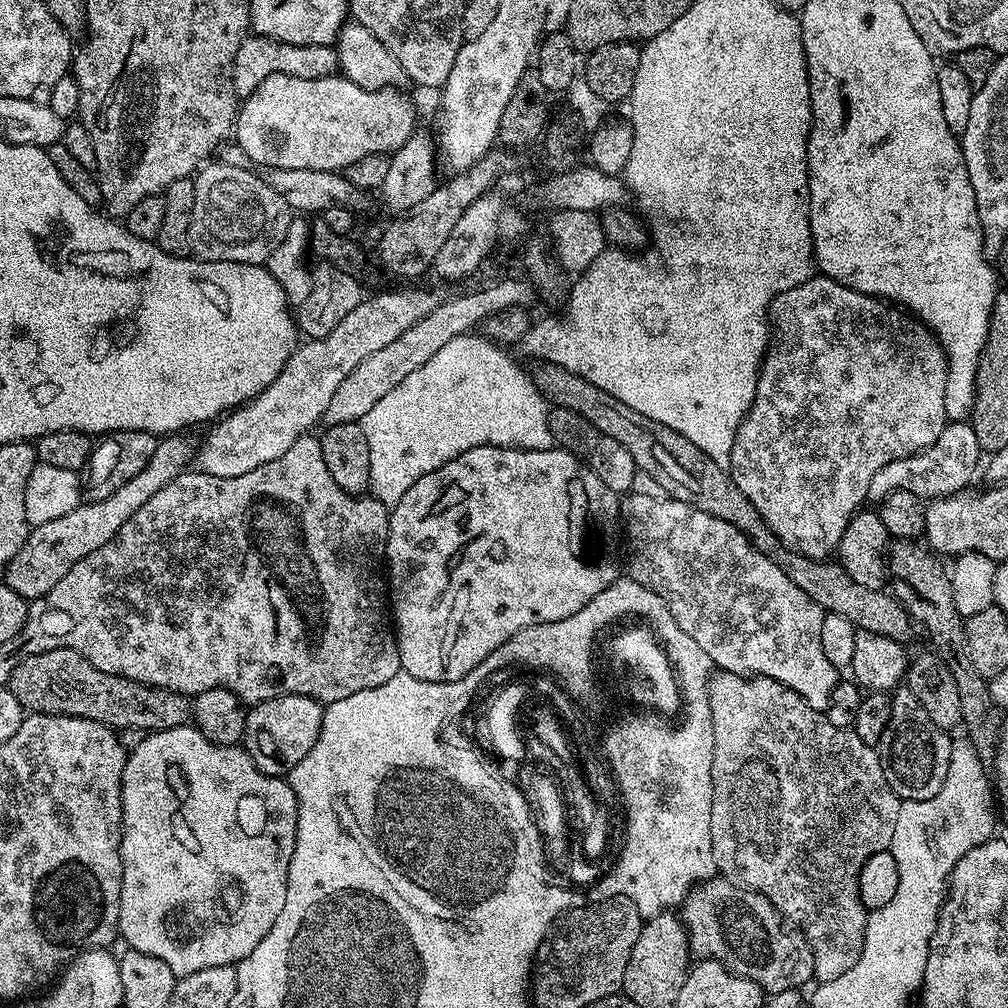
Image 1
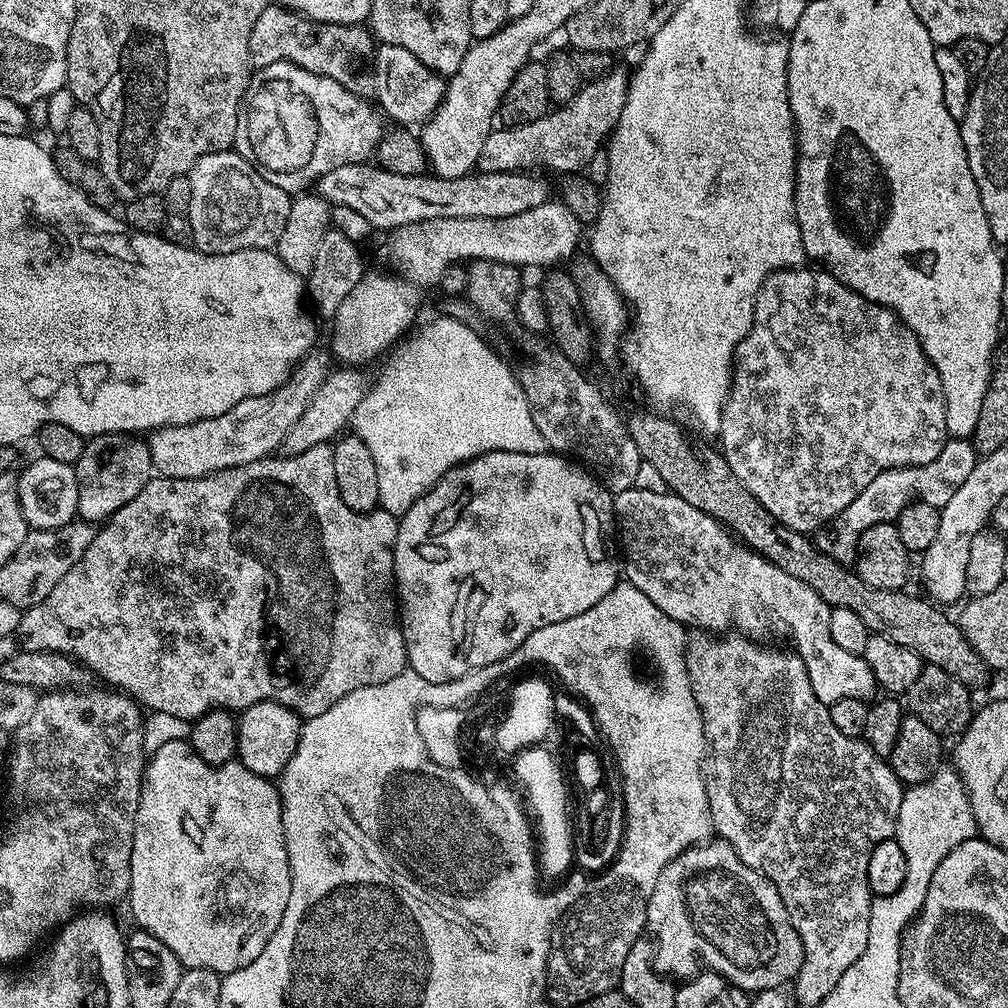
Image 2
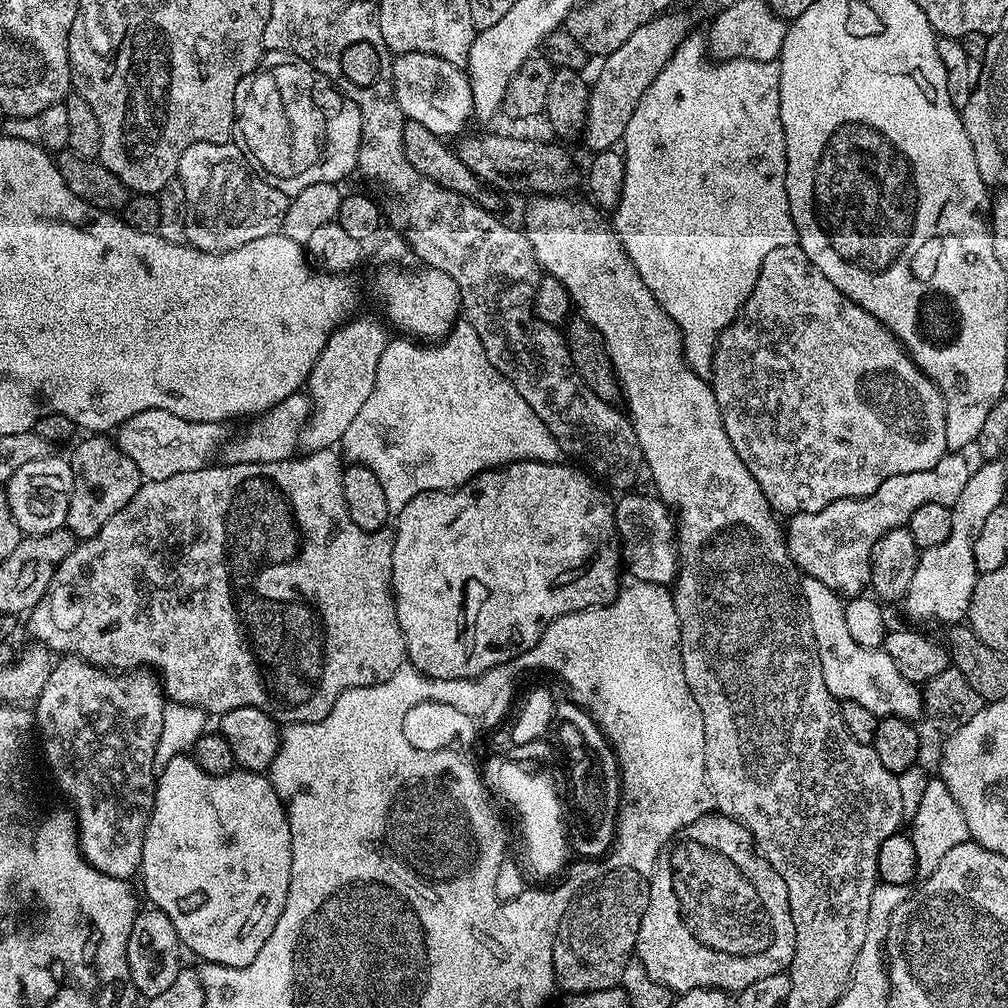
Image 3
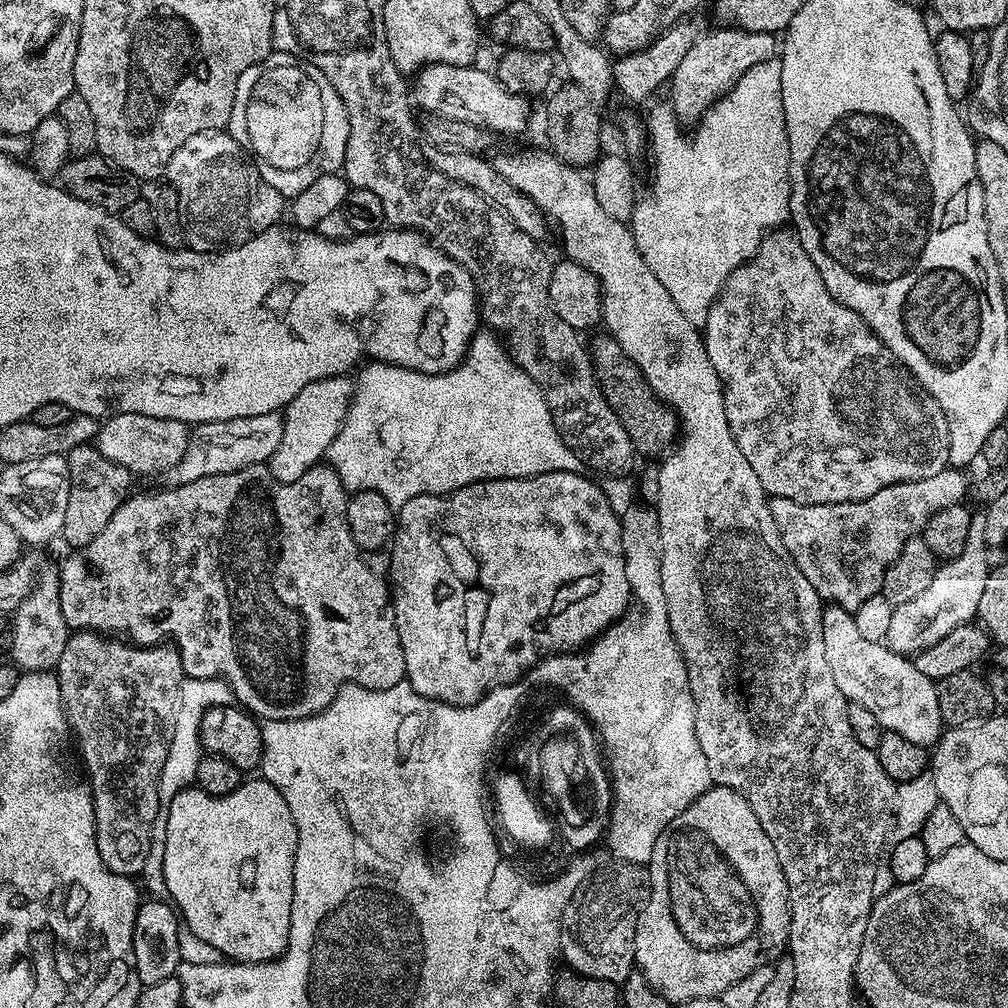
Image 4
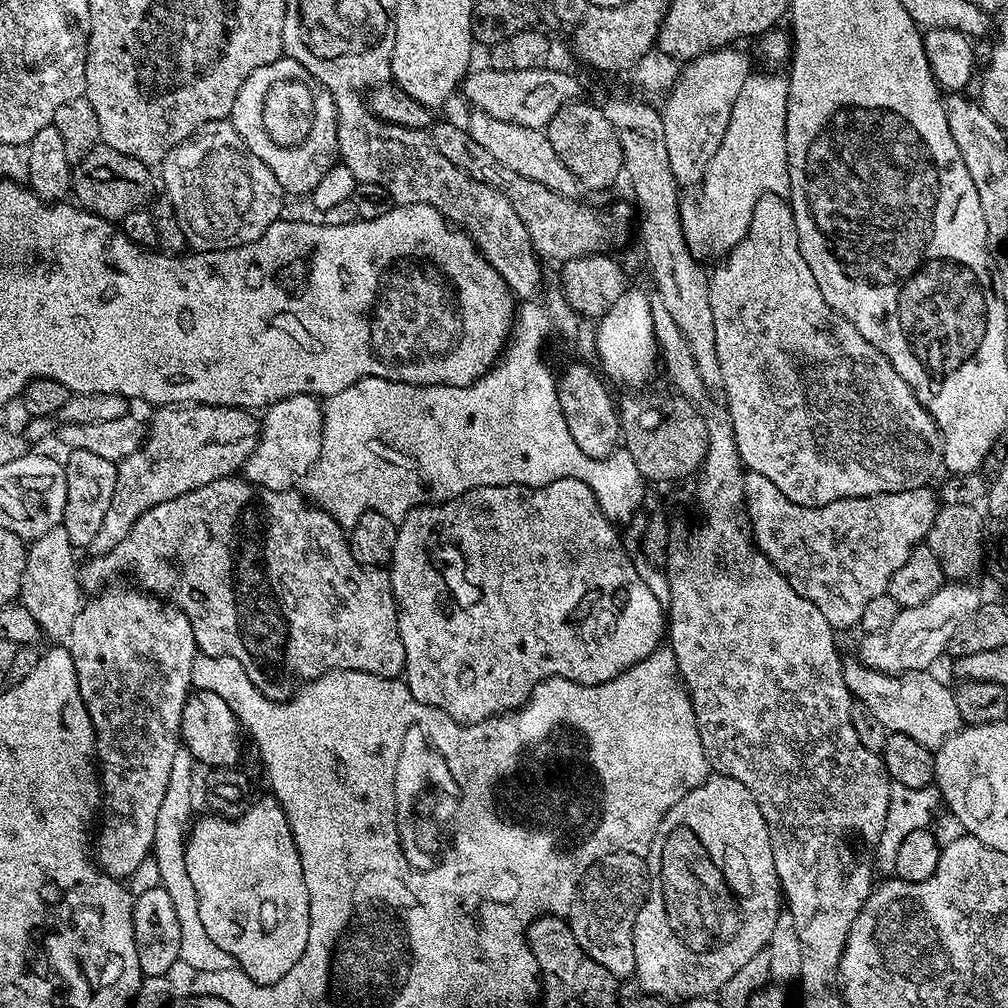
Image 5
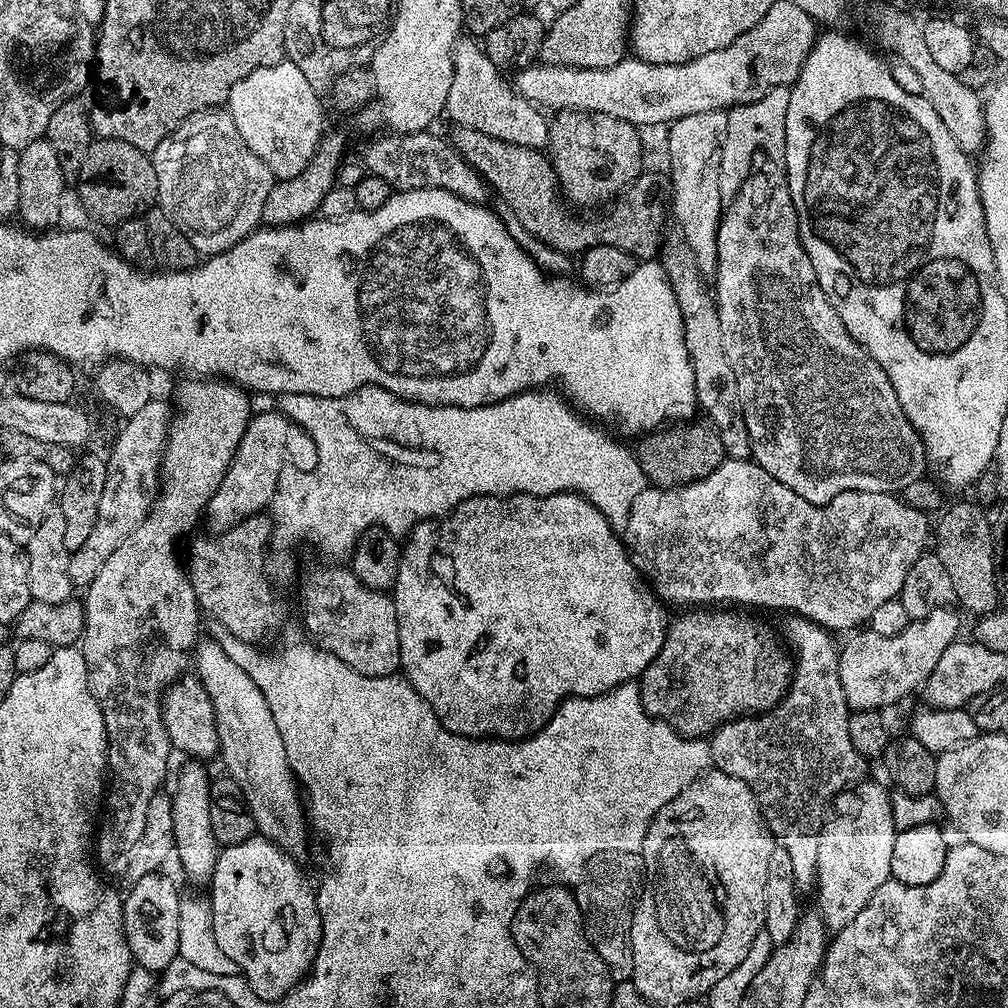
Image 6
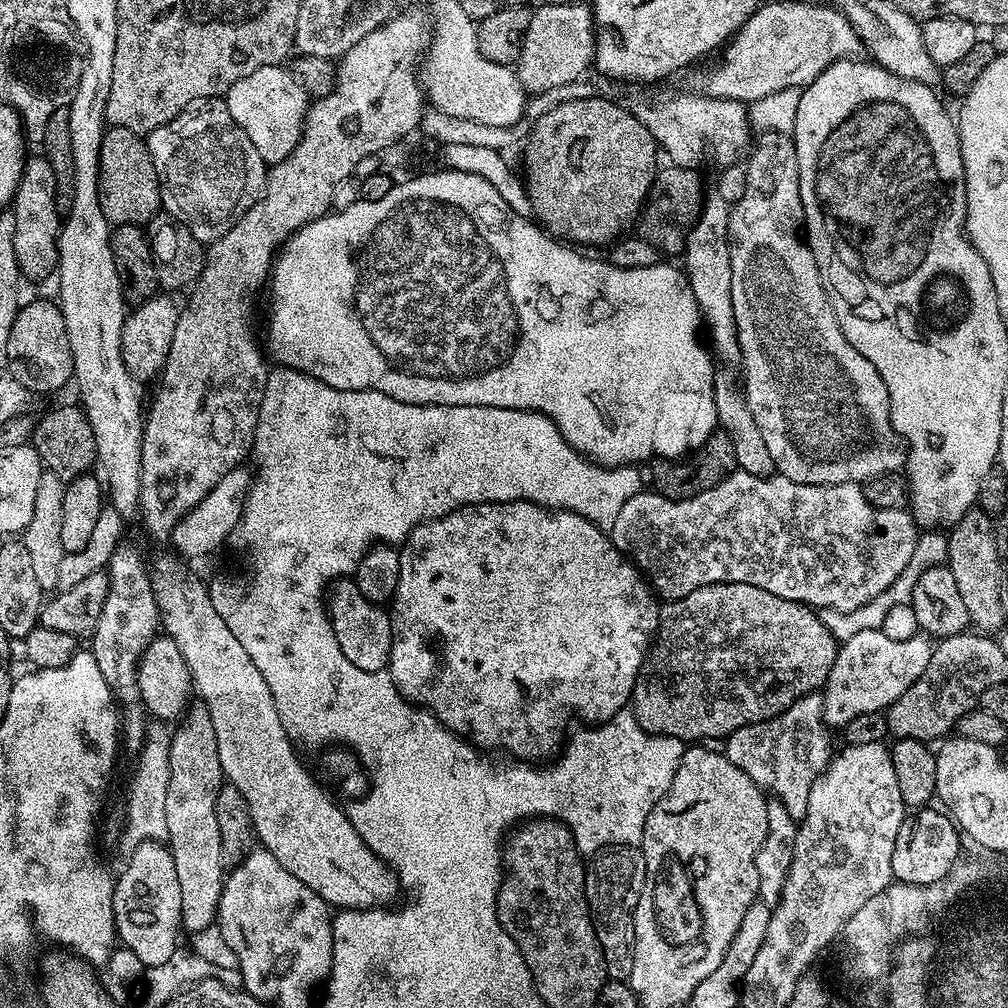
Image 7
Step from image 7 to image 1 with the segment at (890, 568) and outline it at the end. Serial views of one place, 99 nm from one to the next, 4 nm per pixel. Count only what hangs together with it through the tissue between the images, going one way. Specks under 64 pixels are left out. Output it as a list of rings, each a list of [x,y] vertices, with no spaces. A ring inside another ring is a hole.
[[[949,422],[926,450],[898,458],[894,462],[886,462],[886,466],[882,466],[882,470],[870,478],[868,500],[879,502],[898,490],[913,492],[921,498],[953,496],[955,492],[965,491],[971,485],[968,483],[980,464],[980,456],[982,457],[982,449],[971,423]]]

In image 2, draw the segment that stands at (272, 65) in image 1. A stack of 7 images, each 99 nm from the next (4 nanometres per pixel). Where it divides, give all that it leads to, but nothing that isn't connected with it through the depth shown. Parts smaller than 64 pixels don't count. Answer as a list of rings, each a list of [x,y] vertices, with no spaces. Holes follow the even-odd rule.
[[[270,4],[262,12],[250,34],[250,56],[255,69],[286,61],[302,66],[302,70],[310,70],[347,85],[353,83],[352,75],[363,64],[365,67],[373,52],[374,37],[367,27],[355,24],[317,24],[304,16],[290,13],[278,4]]]

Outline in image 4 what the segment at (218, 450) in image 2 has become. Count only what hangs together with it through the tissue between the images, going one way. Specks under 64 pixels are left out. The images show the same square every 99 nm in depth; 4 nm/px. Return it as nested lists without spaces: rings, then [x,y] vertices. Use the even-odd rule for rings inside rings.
[[[118,412],[101,423],[94,447],[102,454],[106,454],[110,462],[118,462],[118,466],[126,466],[126,470],[137,477],[152,476],[155,472],[167,473],[169,468],[179,462],[182,454],[186,454],[189,435],[189,425],[182,423],[181,420]]]

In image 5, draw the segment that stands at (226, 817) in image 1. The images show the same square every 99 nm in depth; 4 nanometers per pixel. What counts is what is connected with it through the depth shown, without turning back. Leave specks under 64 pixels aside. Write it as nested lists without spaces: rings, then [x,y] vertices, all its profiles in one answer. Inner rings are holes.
[[[257,799],[249,804],[248,809],[234,820],[215,814],[207,814],[208,816],[202,817],[200,821],[197,819],[191,825],[185,846],[190,879],[194,882],[194,888],[198,894],[198,913],[202,918],[202,926],[206,926],[206,933],[210,934],[214,945],[232,955],[236,960],[236,967],[256,984],[273,984],[286,974],[290,974],[290,970],[294,970],[294,962],[298,962],[302,958],[302,950],[306,950],[306,938],[310,938],[310,894],[306,894],[306,878],[302,878],[302,858],[296,849],[286,814],[275,799],[267,799]]]

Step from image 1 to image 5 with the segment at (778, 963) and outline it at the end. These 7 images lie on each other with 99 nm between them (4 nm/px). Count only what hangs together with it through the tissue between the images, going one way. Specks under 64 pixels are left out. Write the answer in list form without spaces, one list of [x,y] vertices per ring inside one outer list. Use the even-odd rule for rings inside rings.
[[[719,774],[709,775],[708,779],[701,782],[697,788],[690,790],[690,794],[686,794],[686,798],[682,798],[682,802],[674,802],[674,806],[670,806],[666,818],[654,834],[654,842],[650,846],[646,859],[650,887],[643,906],[638,910],[638,918],[634,922],[635,979],[645,992],[660,996],[669,1002],[715,997],[719,993],[720,987],[726,982],[730,982],[730,978],[734,978],[734,974],[738,974],[738,970],[742,970],[742,966],[746,966],[746,962],[750,962],[750,958],[754,958],[754,954],[767,949],[770,934],[774,934],[774,922],[778,922],[782,911],[782,893],[780,879],[774,866],[772,839],[768,833],[766,818],[762,818],[762,810],[758,806],[758,802],[754,802],[754,794],[750,794],[750,790],[734,778]]]

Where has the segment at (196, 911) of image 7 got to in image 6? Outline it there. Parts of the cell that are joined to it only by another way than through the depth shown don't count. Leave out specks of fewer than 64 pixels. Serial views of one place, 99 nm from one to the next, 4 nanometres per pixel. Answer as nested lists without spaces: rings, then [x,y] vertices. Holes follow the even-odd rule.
[[[188,762],[176,776],[176,789],[170,792],[174,814],[174,838],[178,860],[186,875],[196,884],[207,885],[214,874],[218,845],[210,826],[210,775],[203,763]]]

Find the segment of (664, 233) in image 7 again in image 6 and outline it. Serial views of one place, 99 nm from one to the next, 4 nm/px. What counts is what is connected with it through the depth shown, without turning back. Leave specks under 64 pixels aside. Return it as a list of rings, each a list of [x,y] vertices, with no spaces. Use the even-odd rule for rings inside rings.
[[[456,126],[452,130],[450,143],[459,156],[484,179],[495,195],[497,192],[504,199],[505,206],[516,215],[517,222],[542,243],[560,252],[575,254],[582,254],[599,244],[618,246],[618,250],[632,253],[640,262],[653,259],[659,253],[664,212],[666,216],[666,188],[656,181],[654,173],[645,171],[641,174],[632,187],[625,188],[611,201],[607,209],[609,212],[599,220],[596,214],[577,214],[565,203],[556,182],[552,161],[545,158],[539,149],[502,142],[469,128]]]

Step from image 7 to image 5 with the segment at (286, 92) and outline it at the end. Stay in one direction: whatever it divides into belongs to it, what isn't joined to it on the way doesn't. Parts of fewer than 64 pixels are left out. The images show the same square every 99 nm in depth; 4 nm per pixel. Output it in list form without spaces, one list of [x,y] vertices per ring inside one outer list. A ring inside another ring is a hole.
[[[242,82],[242,90],[238,90],[238,98],[234,98],[234,110],[230,117],[234,130],[238,130],[238,134],[242,138],[242,142],[251,145],[254,138],[252,136],[260,136],[267,142],[256,142],[251,145],[251,150],[260,150],[256,155],[262,158],[262,162],[266,166],[270,166],[270,170],[274,174],[274,178],[278,178],[278,182],[284,188],[285,193],[296,196],[303,194],[311,194],[315,187],[326,174],[328,169],[334,167],[338,163],[338,130],[336,129],[336,112],[324,112],[322,114],[322,122],[316,124],[314,132],[310,134],[310,138],[306,140],[306,144],[302,148],[292,148],[292,142],[274,142],[278,138],[274,138],[274,134],[270,132],[266,120],[266,116],[262,116],[260,112],[266,114],[266,106],[268,106],[268,98],[270,92],[250,92],[254,86],[254,82]],[[273,144],[284,144],[282,148],[275,148]]]

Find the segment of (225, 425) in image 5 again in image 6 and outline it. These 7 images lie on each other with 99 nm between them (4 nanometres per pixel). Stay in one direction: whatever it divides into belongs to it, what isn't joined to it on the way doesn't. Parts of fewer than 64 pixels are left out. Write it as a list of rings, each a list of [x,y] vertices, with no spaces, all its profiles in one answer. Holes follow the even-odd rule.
[[[153,398],[132,416],[123,421],[120,433],[112,444],[112,453],[107,453],[106,487],[98,501],[98,519],[94,531],[86,537],[86,543],[70,553],[68,577],[73,585],[87,586],[102,570],[110,554],[126,542],[126,538],[146,518],[146,514],[156,503],[162,483],[162,461],[164,443],[168,441],[168,425],[174,415],[173,409],[160,398]]]

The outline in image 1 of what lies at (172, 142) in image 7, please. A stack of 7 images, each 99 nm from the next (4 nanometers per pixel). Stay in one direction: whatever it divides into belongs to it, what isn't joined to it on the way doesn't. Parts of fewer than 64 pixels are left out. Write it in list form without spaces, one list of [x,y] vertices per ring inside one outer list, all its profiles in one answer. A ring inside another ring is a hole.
[[[205,163],[194,176],[194,210],[188,231],[191,251],[201,260],[265,265],[279,243],[287,237],[287,227],[294,217],[287,198],[268,185],[263,175],[255,176],[251,167],[248,169],[239,168],[236,164],[212,163]]]

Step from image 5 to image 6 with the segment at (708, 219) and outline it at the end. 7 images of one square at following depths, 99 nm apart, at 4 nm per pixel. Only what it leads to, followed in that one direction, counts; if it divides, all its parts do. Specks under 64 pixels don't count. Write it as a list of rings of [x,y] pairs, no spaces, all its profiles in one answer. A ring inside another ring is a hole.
[[[787,87],[775,88],[749,104],[737,104],[727,109],[728,133],[724,139],[720,163],[720,193],[725,198],[735,196],[754,171],[752,159],[759,148],[783,145],[786,134],[786,106],[790,106],[790,91]]]

